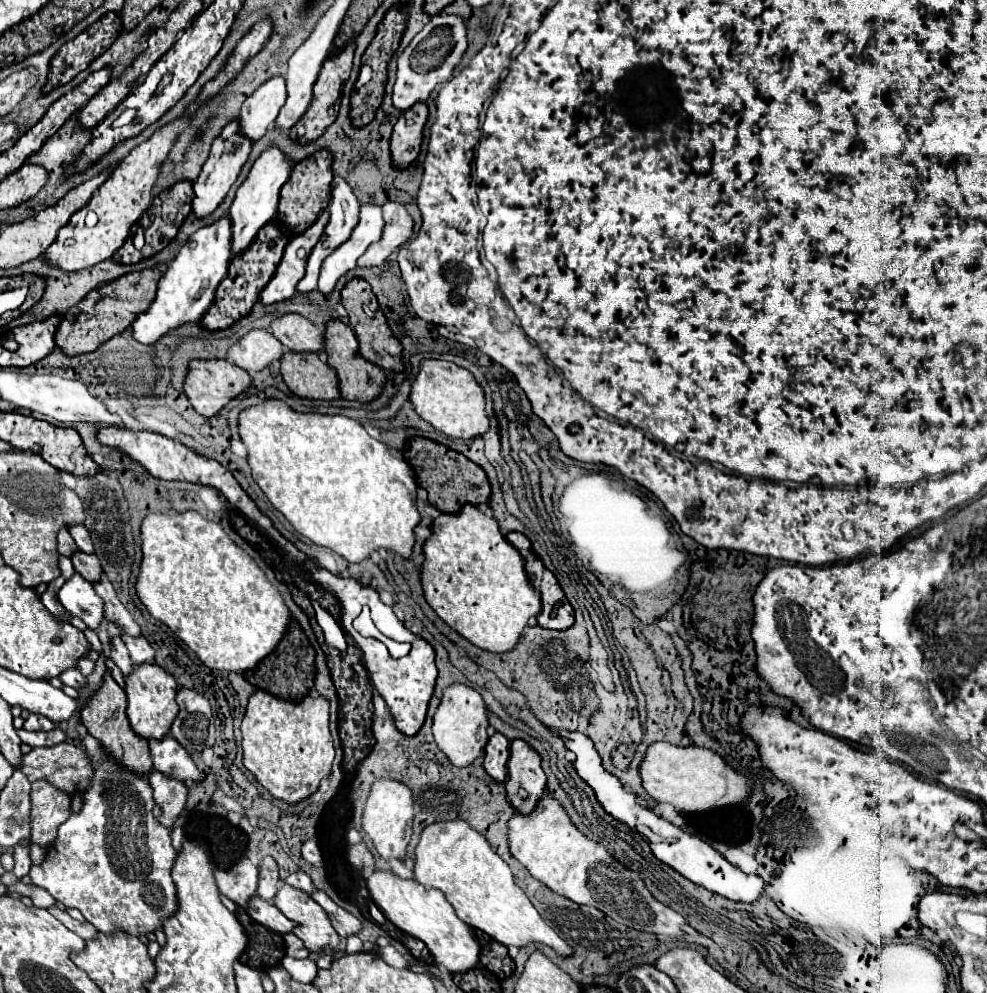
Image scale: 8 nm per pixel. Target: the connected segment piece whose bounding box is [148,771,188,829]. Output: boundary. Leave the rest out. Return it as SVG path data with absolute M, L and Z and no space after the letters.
M154 771L148 775L148 783L154 789L154 801L162 807L160 823L166 829L172 829L186 807L186 785L180 781L170 781L170 777L160 777L160 773Z

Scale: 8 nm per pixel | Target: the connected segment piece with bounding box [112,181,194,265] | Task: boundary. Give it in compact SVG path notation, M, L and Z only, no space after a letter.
M180 181L178 185L174 185L172 189L166 189L162 191L158 197L154 197L152 201L152 207L148 209L148 215L142 215L140 219L140 227L144 229L144 237L146 237L146 245L142 247L142 251L136 251L132 245L122 245L118 249L118 253L112 255L112 259L116 263L124 263L124 265L132 265L132 263L138 263L142 259L148 259L152 255L156 255L158 251L162 251L178 233L182 221L186 219L186 215L190 215L190 205L192 205L192 197L194 197L194 191L192 191L192 183L190 181Z

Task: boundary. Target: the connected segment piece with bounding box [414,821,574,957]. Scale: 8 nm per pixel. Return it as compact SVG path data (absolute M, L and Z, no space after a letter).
M446 821L428 825L422 831L420 843L416 847L414 875L416 881L424 887L440 889L462 921L466 921L474 929L488 933L498 943L506 947L528 947L532 943L544 943L562 957L574 955L570 943L566 943L540 917L526 893L520 887L516 887L510 867L490 847L486 837L472 829L468 823Z

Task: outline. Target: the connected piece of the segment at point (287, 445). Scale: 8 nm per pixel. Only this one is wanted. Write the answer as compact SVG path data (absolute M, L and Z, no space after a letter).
M270 399L240 413L240 437L250 453L252 477L268 501L288 519L288 523L312 543L328 547L350 563L368 559L378 549L390 549L404 559L412 557L416 543L414 529L420 523L416 509L416 475L408 463L370 437L354 419L342 415L296 413L286 403Z

